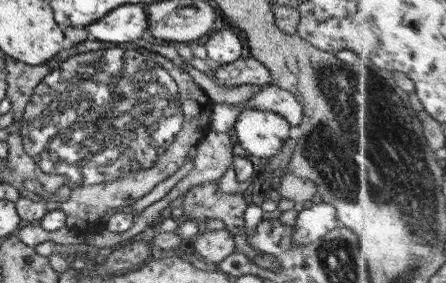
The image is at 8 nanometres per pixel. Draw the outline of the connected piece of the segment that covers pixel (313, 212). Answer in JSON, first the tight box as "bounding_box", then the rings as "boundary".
{"bounding_box":[293,202,340,247],"boundary":[[[326,202],[310,203],[295,219],[293,238],[298,247],[302,247],[321,239],[327,232],[340,225],[334,205]]]}

